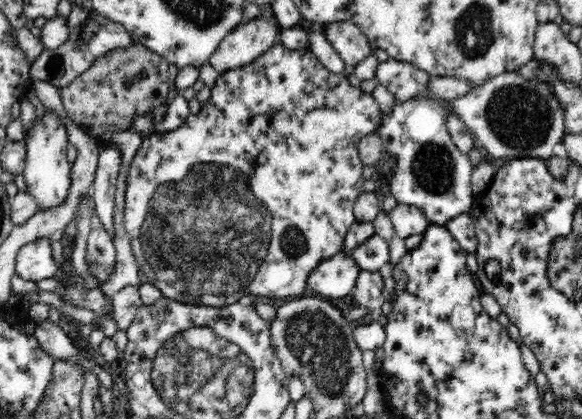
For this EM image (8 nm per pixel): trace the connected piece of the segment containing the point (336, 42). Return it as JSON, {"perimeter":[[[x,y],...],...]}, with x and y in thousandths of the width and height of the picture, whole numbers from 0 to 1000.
{"perimeter":[[[589,50],[558,60],[555,79],[582,136],[603,160],[613,160],[620,146],[639,131],[641,117],[632,91],[605,53]]]}

